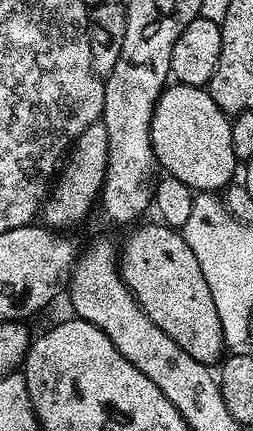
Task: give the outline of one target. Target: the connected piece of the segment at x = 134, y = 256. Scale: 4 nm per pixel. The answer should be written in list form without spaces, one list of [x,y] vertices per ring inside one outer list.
[[[157,225],[140,227],[120,246],[122,279],[156,328],[172,336],[172,340],[192,356],[192,360],[213,367],[223,361],[222,350],[227,349],[227,344],[220,328],[220,316],[216,316],[216,304],[212,301],[208,280],[204,280],[204,272],[200,272],[196,252],[188,248],[181,233],[173,226]]]

